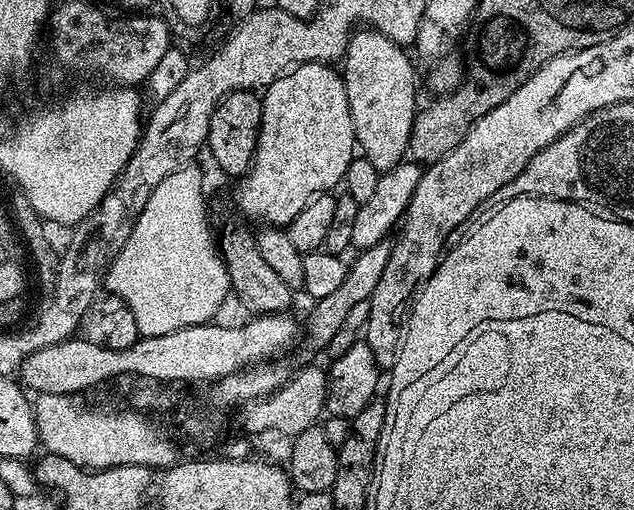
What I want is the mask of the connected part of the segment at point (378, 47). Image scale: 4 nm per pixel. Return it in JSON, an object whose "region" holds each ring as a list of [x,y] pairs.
{"region":[[[366,26],[351,35],[340,64],[357,147],[380,174],[403,163],[410,147],[414,115],[420,107],[420,88],[410,85],[416,69],[406,52],[409,51],[403,45]]]}

